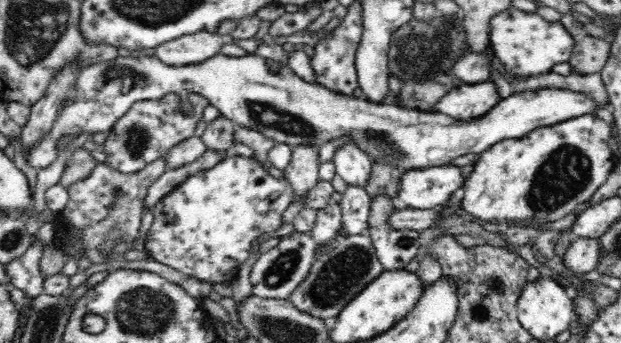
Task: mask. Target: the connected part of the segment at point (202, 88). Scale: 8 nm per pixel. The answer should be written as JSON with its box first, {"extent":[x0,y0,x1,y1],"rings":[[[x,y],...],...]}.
{"extent":[28,54,599,174],"rings":[[[217,54],[202,63],[189,66],[167,66],[156,57],[141,56],[137,58],[115,58],[93,66],[85,67],[79,72],[74,89],[62,104],[62,108],[46,137],[28,154],[28,163],[33,168],[47,168],[57,158],[57,140],[65,134],[99,134],[111,130],[135,102],[160,100],[165,94],[176,92],[180,98],[180,110],[185,116],[193,116],[195,109],[189,100],[189,92],[197,92],[209,100],[209,103],[221,112],[221,115],[231,120],[235,125],[255,130],[276,143],[294,146],[305,145],[319,148],[326,142],[344,138],[343,144],[355,145],[367,153],[373,163],[385,163],[405,174],[411,169],[426,169],[433,166],[448,164],[454,158],[464,154],[477,156],[491,148],[497,142],[505,139],[523,138],[529,131],[541,126],[555,126],[571,118],[585,114],[594,114],[599,108],[593,99],[583,93],[562,88],[537,88],[512,92],[493,106],[490,112],[477,120],[462,122],[439,112],[419,112],[389,103],[375,103],[353,94],[339,94],[326,86],[307,83],[287,65],[281,65],[279,60],[271,60],[257,54],[229,57]]]}

